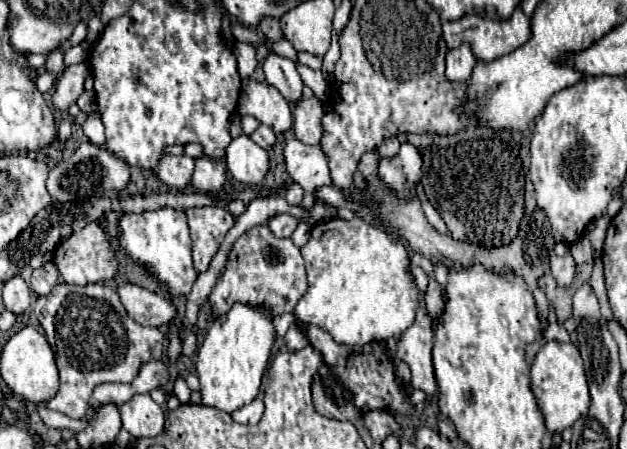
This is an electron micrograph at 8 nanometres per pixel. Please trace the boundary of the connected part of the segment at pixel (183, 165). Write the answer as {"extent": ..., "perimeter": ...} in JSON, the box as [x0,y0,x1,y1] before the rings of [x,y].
{"extent":[153,154,193,190],"perimeter":[[[163,154],[161,160],[157,162],[157,166],[153,168],[153,174],[159,178],[159,182],[183,190],[189,186],[189,178],[193,174],[193,158],[187,156],[169,156]]]}

